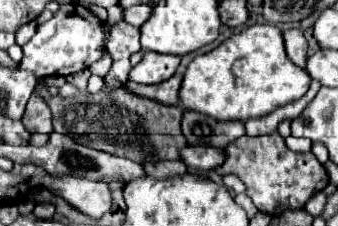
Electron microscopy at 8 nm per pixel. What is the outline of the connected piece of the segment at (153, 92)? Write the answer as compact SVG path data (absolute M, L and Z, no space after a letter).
M174 74L172 78L160 82L160 84L152 84L152 86L142 86L142 84L134 84L134 82L126 82L124 88L128 92L134 92L136 96L146 96L150 100L158 100L160 104L166 106L180 106L178 102L178 88L180 88L182 76Z

